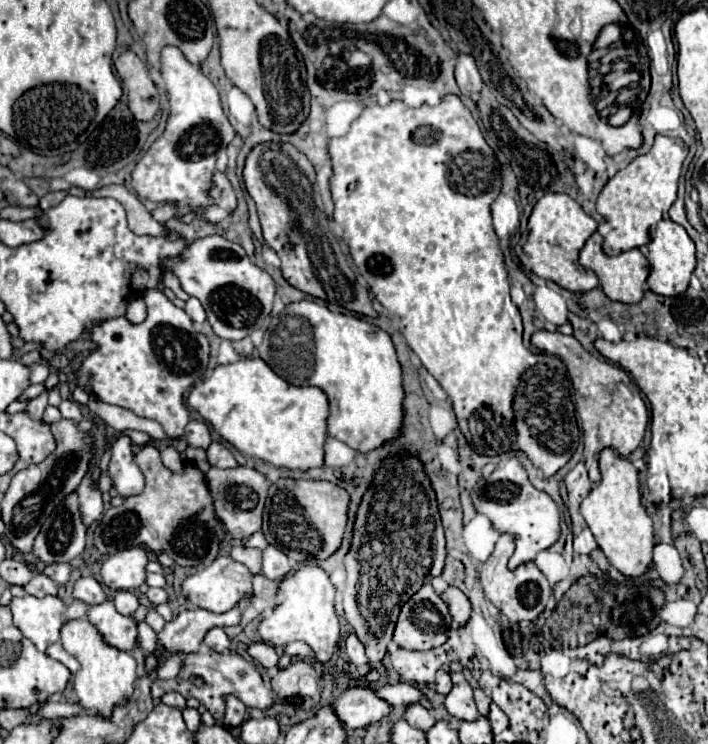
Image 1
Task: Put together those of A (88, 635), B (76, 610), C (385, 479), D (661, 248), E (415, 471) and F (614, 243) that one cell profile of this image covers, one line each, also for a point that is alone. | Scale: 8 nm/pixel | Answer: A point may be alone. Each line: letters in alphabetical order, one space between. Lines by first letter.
A
B
C E
D
F

